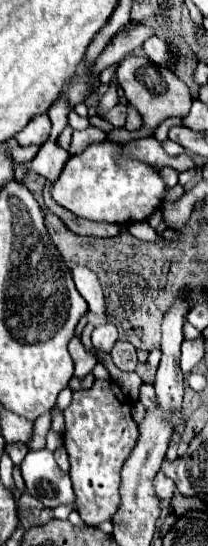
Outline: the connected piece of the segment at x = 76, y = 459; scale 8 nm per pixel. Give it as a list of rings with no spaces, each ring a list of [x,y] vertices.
[[[112,379],[100,381],[86,391],[76,391],[68,409],[64,409],[64,443],[70,455],[70,479],[76,493],[76,511],[86,525],[112,521],[120,507],[120,469],[138,439],[138,425],[132,419],[132,403]]]

